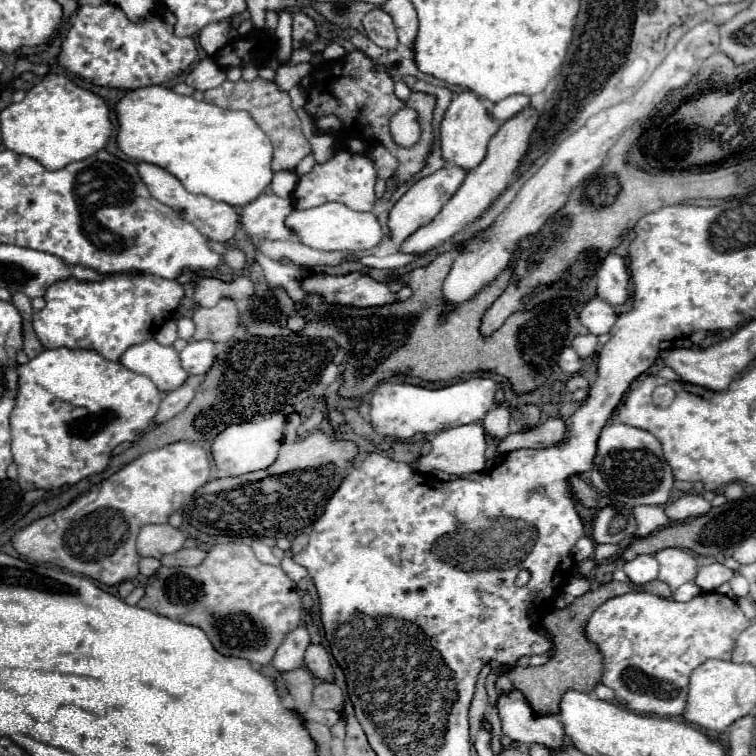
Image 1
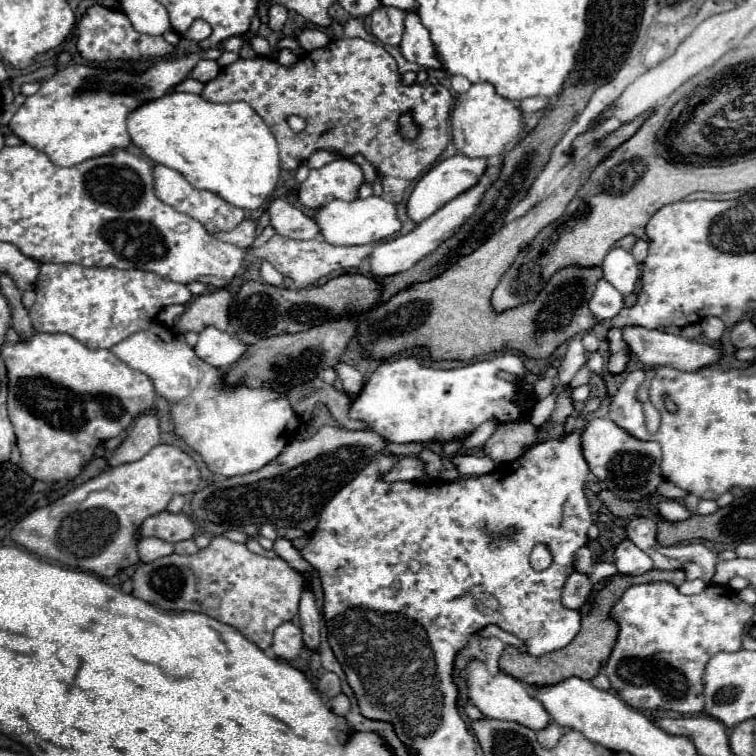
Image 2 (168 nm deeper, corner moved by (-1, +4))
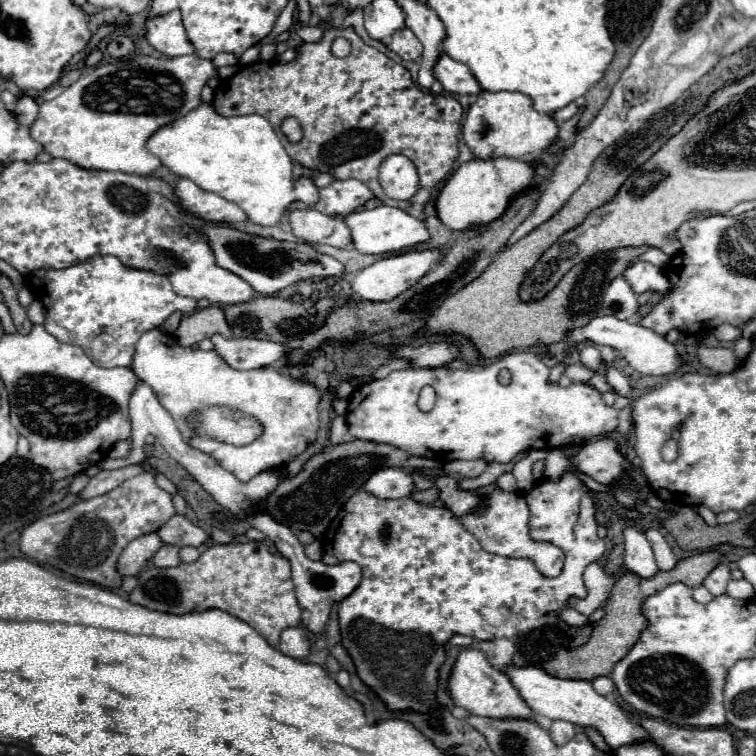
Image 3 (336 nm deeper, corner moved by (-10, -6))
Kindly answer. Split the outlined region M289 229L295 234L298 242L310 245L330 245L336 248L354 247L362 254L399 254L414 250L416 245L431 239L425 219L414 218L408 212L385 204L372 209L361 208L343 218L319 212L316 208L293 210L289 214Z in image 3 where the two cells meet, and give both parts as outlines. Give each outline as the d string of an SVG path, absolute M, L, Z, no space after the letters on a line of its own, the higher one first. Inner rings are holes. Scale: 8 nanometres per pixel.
M385 204L372 209L361 208L343 217L352 233L353 247L362 254L399 254L414 250L416 245L431 239L425 219L414 218L408 212Z
M316 208L293 210L289 214L288 225L298 242L336 248L353 247L352 233L343 218L334 218L332 215L319 212Z

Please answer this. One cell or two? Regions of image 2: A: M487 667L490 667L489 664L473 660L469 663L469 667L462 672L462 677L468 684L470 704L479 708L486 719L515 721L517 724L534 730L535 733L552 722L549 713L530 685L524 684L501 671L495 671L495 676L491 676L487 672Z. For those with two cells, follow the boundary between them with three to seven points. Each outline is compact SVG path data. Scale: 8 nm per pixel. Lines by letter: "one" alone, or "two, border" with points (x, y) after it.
A: one

